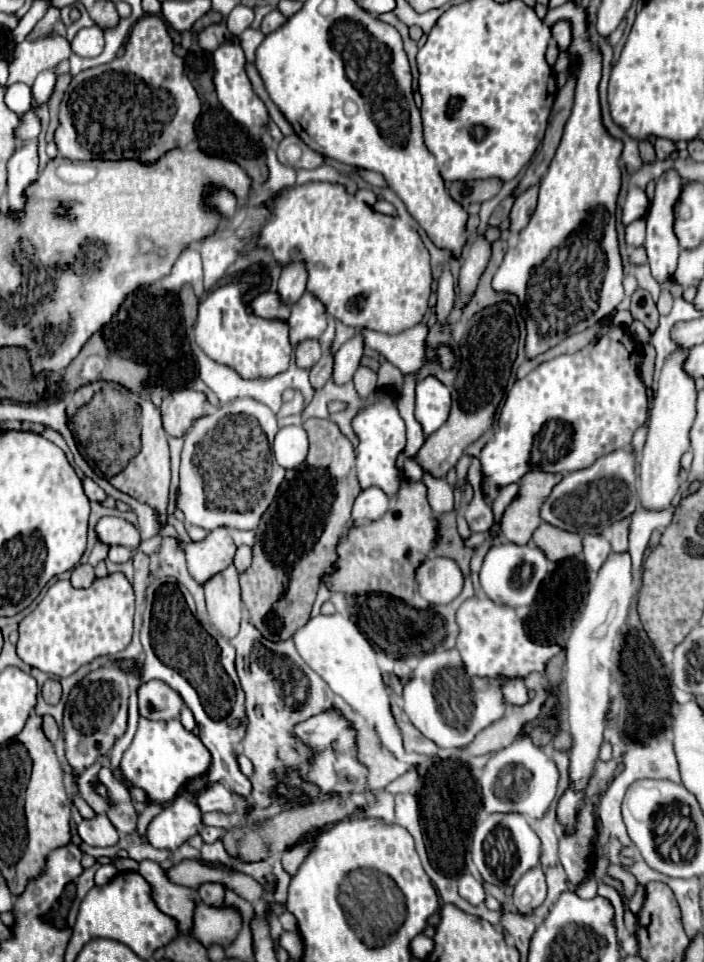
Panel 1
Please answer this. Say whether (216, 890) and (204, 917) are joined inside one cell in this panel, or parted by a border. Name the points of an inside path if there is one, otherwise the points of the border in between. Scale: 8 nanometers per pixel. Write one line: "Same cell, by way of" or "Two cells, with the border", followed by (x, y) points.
Two cells, with the border (197, 900), (200, 900), (201, 902), (203, 902), (203, 904), (206, 904), (207, 906), (212, 906), (213, 908), (220, 908), (225, 905)

